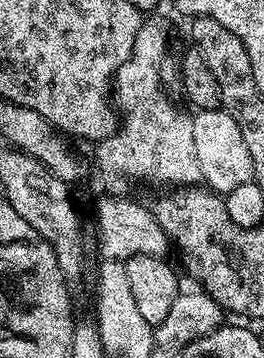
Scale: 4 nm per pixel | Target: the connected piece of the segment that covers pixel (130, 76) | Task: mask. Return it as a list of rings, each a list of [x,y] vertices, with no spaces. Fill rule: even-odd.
[[[145,21],[133,41],[133,51],[113,76],[113,106],[120,118],[115,134],[98,140],[95,159],[115,179],[144,179],[168,183],[171,189],[188,188],[203,178],[193,145],[192,116],[171,108],[163,88],[163,62],[167,59],[167,31],[159,23]]]

